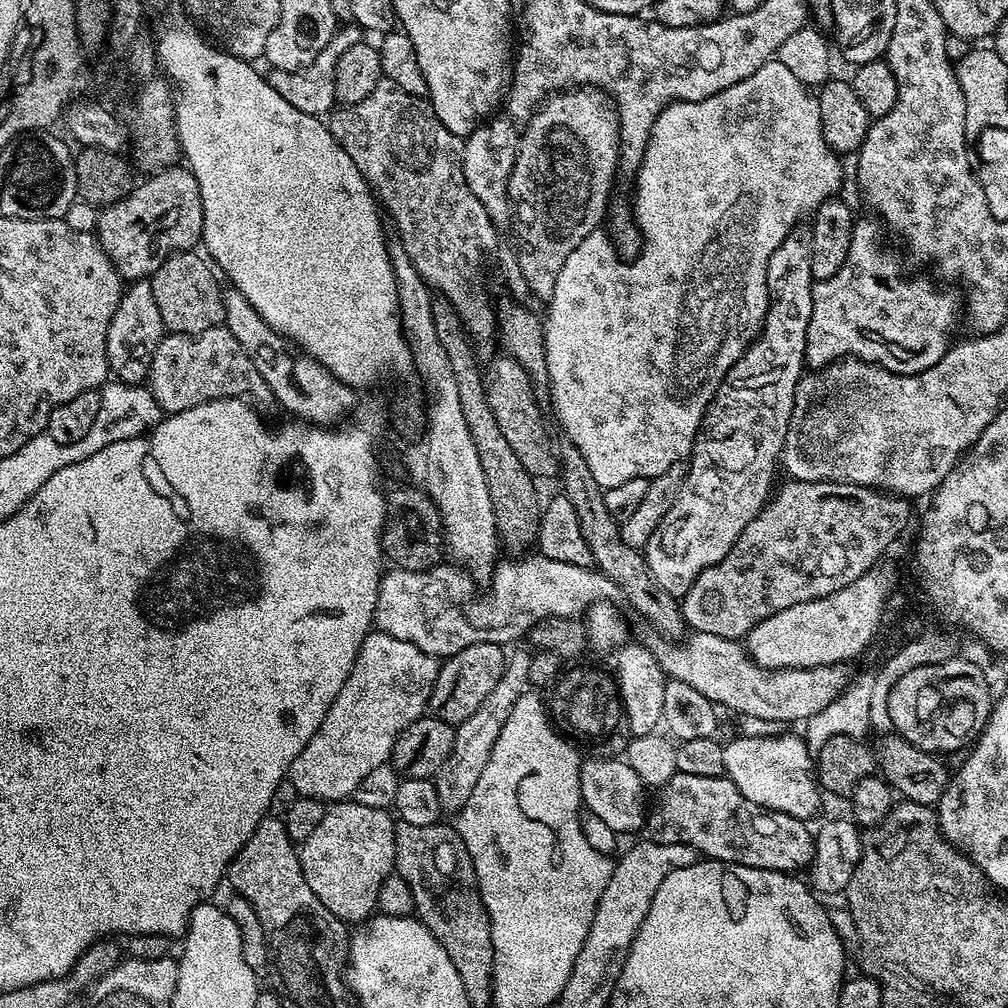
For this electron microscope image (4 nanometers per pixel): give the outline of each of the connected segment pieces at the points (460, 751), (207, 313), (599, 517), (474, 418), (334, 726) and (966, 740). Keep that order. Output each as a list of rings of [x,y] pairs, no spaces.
[[[516,652],[507,657],[504,662],[501,678],[490,694],[470,717],[462,723],[455,725],[456,737],[454,750],[446,762],[437,770],[434,783],[438,790],[438,802],[445,813],[459,813],[460,809],[470,802],[470,794],[474,794],[474,786],[478,786],[478,778],[482,778],[482,770],[486,770],[486,762],[490,762],[490,750],[494,750],[494,742],[498,742],[498,734],[502,734],[502,726],[506,726],[506,718],[510,718],[510,710],[514,702],[524,695],[529,687],[530,674],[529,653]]]
[[[196,250],[176,252],[158,266],[150,279],[154,286],[154,299],[158,302],[158,310],[162,310],[162,322],[168,332],[198,334],[223,325],[224,295],[215,275],[213,265]]]
[[[571,442],[561,443],[558,448],[560,470],[558,480],[564,483],[562,495],[574,506],[574,514],[578,518],[578,526],[582,530],[582,538],[586,538],[586,546],[590,546],[593,563],[603,576],[610,578],[614,586],[618,586],[622,600],[625,600],[638,615],[649,620],[664,638],[680,638],[685,635],[686,625],[680,612],[680,600],[671,596],[650,574],[648,564],[644,561],[641,549],[626,546],[620,533],[621,521],[615,520],[606,510],[604,489],[594,482],[594,474],[590,474],[590,466],[586,466],[586,458],[578,454],[578,446]]]
[[[437,295],[432,301],[432,313],[438,342],[442,342],[442,350],[446,350],[446,358],[450,358],[450,366],[458,382],[458,402],[462,402],[462,418],[466,418],[466,426],[472,432],[474,446],[478,446],[478,462],[482,462],[482,474],[486,474],[490,502],[494,506],[497,537],[502,541],[503,547],[504,544],[508,548],[520,548],[523,544],[535,545],[540,535],[542,511],[542,499],[536,493],[537,481],[524,469],[522,462],[518,462],[518,457],[514,455],[514,450],[510,450],[502,430],[498,430],[498,422],[494,422],[494,412],[486,402],[481,369],[476,369],[473,343],[464,330],[455,306],[445,296]]]
[[[375,630],[369,632],[358,650],[352,672],[346,678],[342,690],[338,690],[338,698],[334,698],[326,718],[322,718],[322,726],[318,726],[314,738],[306,742],[302,754],[298,754],[298,758],[294,758],[288,767],[287,779],[291,780],[297,797],[308,796],[312,800],[325,802],[349,799],[355,793],[358,782],[362,782],[362,778],[366,778],[374,766],[389,763],[394,742],[402,730],[425,715],[440,667],[441,661],[437,657],[418,650],[418,646],[410,642],[402,642],[402,638]]]
[[[955,658],[938,665],[924,665],[911,670],[894,684],[889,696],[889,714],[892,727],[905,739],[922,751],[947,754],[959,748],[968,748],[988,725],[988,715],[994,707],[994,692],[988,689],[985,669],[974,662]]]

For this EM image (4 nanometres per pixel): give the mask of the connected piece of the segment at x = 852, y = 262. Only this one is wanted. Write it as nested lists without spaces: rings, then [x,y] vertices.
[[[875,219],[872,220],[856,220],[854,234],[850,238],[850,254],[846,254],[842,270],[838,270],[834,278],[818,280],[812,285],[814,322],[808,327],[808,345],[804,351],[809,369],[825,368],[835,360],[855,358],[882,366],[899,376],[909,376],[930,370],[930,366],[934,366],[948,353],[953,343],[952,331],[956,323],[962,320],[961,297],[939,288],[944,286],[935,279],[932,281],[924,276],[916,276],[913,280],[907,280],[900,273],[895,254],[880,245],[881,225]]]

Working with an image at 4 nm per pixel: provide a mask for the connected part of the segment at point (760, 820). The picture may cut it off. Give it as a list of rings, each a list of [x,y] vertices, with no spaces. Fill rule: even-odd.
[[[677,771],[655,793],[656,801],[650,804],[647,813],[646,832],[659,844],[689,844],[701,857],[721,860],[731,864],[741,864],[762,870],[774,870],[789,874],[799,873],[799,868],[807,869],[813,863],[815,842],[813,829],[803,820],[763,808],[750,802],[738,786],[726,775],[702,777]]]

